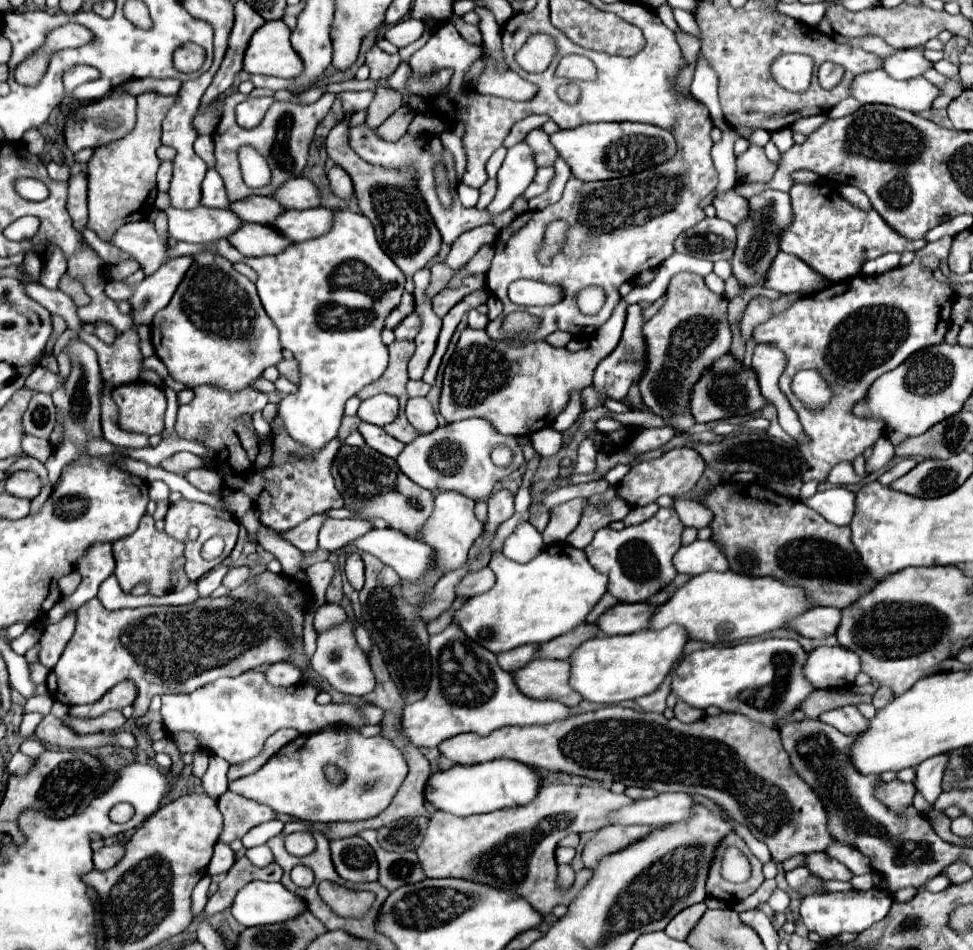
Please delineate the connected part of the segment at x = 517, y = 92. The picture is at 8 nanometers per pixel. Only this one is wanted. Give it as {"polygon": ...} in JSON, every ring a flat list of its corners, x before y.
{"polygon":[[483,56,483,58,487,62,487,66,485,66,485,72,481,74,479,84,477,84,479,94,491,94,491,96,499,96,499,98,509,100,531,100,537,94,535,84,523,80,513,70,495,72,491,60,487,56]]}

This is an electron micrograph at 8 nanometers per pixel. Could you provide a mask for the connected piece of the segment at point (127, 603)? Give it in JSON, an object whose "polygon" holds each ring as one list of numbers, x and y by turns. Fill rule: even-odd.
{"polygon":[[115,575,108,578,108,585,101,585,98,590,98,599,107,610,119,610,119,608,135,608,135,606,155,606,155,604,189,604,189,596,179,598,177,592,169,592,165,596,133,596,123,594]]}

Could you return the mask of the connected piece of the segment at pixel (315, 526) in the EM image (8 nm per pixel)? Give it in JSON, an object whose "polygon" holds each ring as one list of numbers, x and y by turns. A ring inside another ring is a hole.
{"polygon":[[325,514,311,516,311,518,305,520,303,524,299,524,297,528,285,532,283,538,289,540,293,546,297,546,301,552,313,552,313,550,317,548,317,534,319,534,319,528,323,526,325,520,327,520]]}

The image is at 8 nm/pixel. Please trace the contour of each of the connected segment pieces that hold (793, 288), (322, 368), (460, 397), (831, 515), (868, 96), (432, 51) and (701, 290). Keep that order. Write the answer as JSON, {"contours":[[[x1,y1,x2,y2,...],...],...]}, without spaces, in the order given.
{"contours":[[[779,252,779,256,775,258,775,262,771,264,767,272,765,286,783,294,785,292,813,294,823,290,827,282,823,276,819,276,819,272,809,268,809,264,805,264,797,256]],[[335,210,335,226,329,236,297,242,277,256,251,258,243,256,237,248,233,249,233,254,228,254,226,247,232,245,226,244,230,244,226,238,219,240,213,248,203,244,177,244,169,248,168,256,195,256,199,252,213,250,229,262,249,264,259,274,255,286,261,304,281,332,281,346,291,350,295,360,299,362,299,392,281,400,279,418,285,422,289,434,297,442,309,444,313,450,317,450,321,448,321,444,327,444,337,436,343,420,345,402,385,372,389,364,389,350,381,340,381,332,385,328,385,318,401,302,405,276,395,266,395,262,381,250,369,220,363,214,355,214,349,210]],[[621,300,613,310,611,320,597,330,589,348,579,352,555,348,545,340,509,346,503,340,491,340,485,330,463,330,443,374,443,390,439,398,441,416,447,422,473,416,487,418,497,432,515,436,527,436,553,426,557,414,567,406,571,390,591,386,601,356,617,346,625,326,627,306,629,304]],[[843,486,817,492,811,498,803,498,801,502,807,508,819,512,827,522,833,522,835,526,849,526,855,514,855,494]],[[885,70,865,72,851,84,851,96,861,104,889,104,909,112,929,110,939,94,939,88,923,76,895,80]],[[444,22,433,32,429,42,411,56,409,64,417,74,433,74,435,68,453,68,457,76,465,76,469,64,481,55,480,46,463,40,451,22]],[[681,272,671,278,665,306,645,324,647,338,647,372,639,382,645,406,669,420,675,430,689,432,695,424,689,412,689,392,709,364,731,348,731,328,727,320,729,300,723,294,709,292,697,274]]]}

